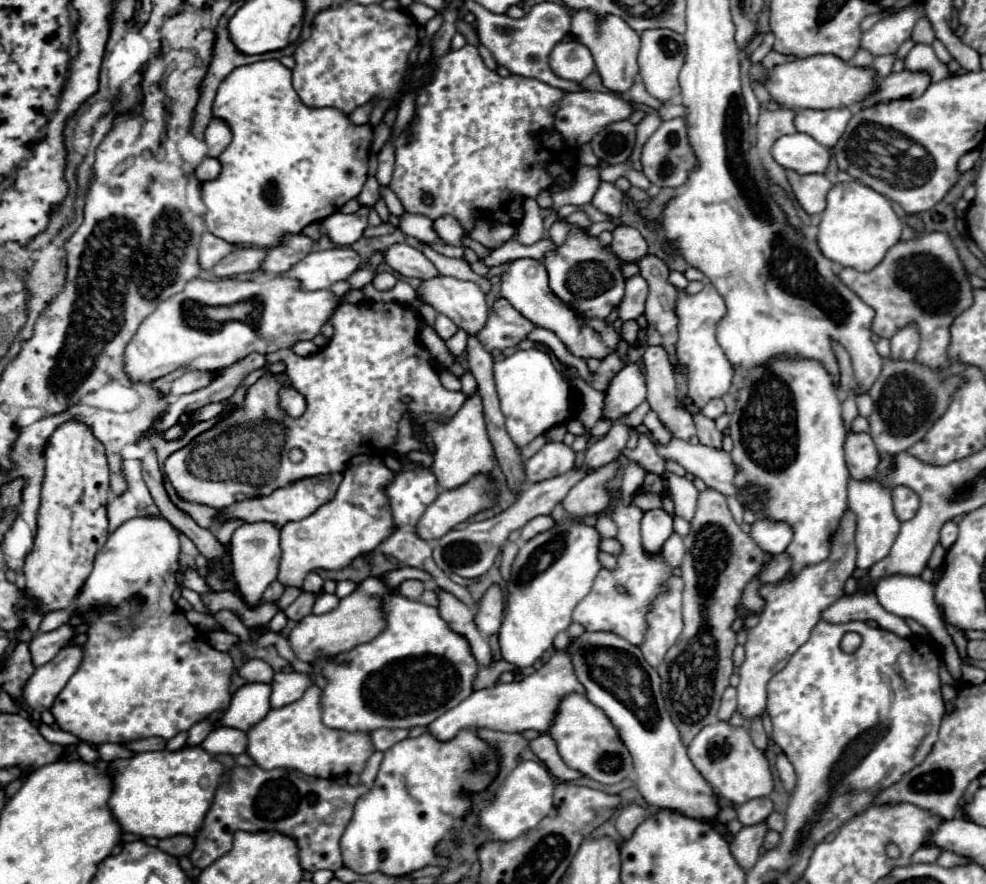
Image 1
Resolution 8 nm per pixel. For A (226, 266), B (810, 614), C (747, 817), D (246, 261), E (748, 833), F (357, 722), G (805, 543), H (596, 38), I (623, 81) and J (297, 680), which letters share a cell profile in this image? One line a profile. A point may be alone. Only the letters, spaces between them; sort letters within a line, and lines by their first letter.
A D
B
C
E
F
G
H I
J

